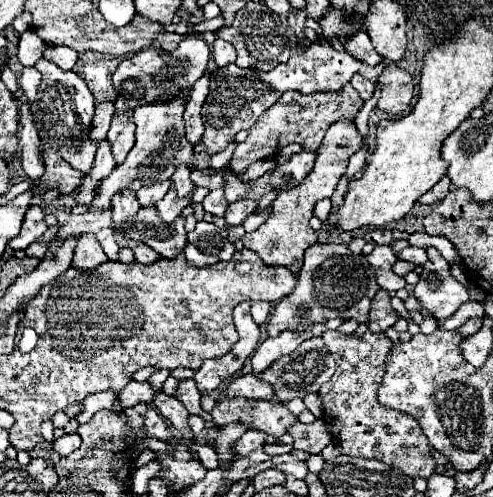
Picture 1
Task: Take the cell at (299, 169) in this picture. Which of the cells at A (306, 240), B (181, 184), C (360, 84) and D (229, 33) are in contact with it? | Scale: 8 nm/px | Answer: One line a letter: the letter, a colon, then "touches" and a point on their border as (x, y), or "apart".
A: touches (304, 178)
B: apart
C: apart
D: apart

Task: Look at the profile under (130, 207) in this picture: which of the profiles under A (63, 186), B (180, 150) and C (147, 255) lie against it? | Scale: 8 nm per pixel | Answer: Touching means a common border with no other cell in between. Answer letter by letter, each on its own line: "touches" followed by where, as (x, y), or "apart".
A: apart
B: touches (119, 191)
C: apart

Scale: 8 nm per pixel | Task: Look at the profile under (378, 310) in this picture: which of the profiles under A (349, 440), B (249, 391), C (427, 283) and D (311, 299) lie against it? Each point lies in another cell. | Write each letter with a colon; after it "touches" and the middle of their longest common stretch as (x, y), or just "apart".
A: touches (375, 331)
B: apart
C: apart
D: touches (370, 305)

